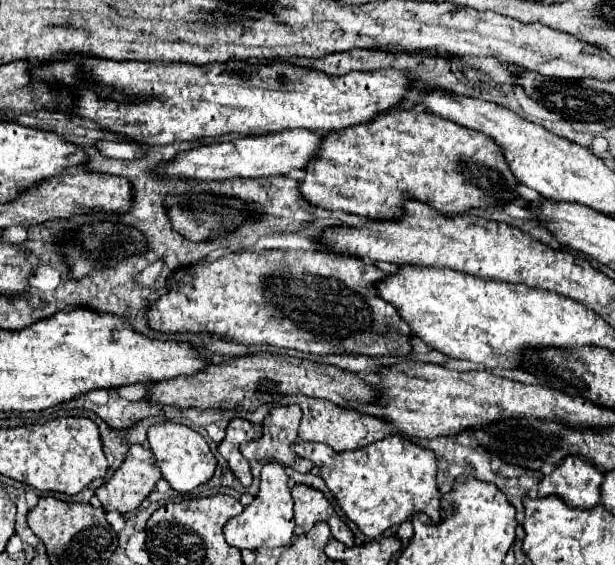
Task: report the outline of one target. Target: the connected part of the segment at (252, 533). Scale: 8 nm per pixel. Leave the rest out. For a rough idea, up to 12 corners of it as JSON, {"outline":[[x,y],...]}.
{"outline":[[280,463],[254,501],[224,525],[236,549],[288,547],[294,501]]}

